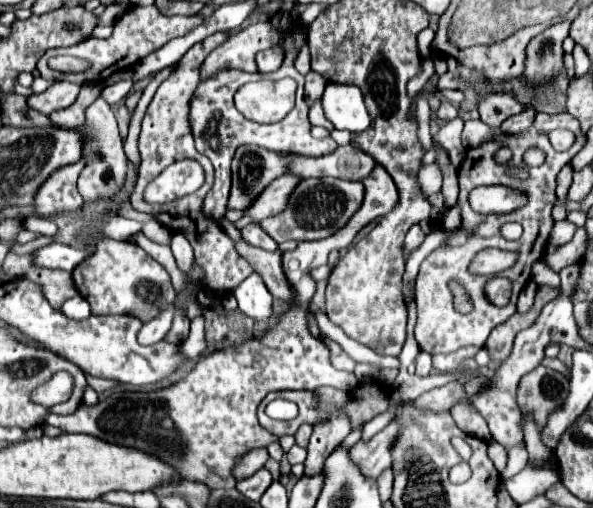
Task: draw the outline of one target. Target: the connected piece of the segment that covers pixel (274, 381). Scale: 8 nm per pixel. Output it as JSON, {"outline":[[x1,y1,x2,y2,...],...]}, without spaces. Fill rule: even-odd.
{"outline":[[376,164,374,170,370,172,370,178,364,178,362,184,364,184,366,196,364,196,362,206,354,214,354,218,350,218,350,224,346,224,342,230,338,230,338,234,332,234,330,238,322,238,318,242,298,242,298,246,292,252,282,254,282,270,286,274,286,280,290,282,290,288,294,290,294,302,284,314,280,314,280,318,274,326,266,328,266,332,260,338,244,340,238,346,228,346,228,348,220,348,220,350,206,354,204,358,200,358,196,362,196,366,186,374,186,378,182,378,180,382,176,382,168,388,150,390,150,392,120,392,120,394,114,392,94,406,80,404,78,410,70,416,50,414,46,424,58,426,62,432,68,432,68,434,82,432,82,434,102,438,104,442,116,442,118,446,146,450,146,452,154,454,156,458,162,458,162,462,166,462,168,466,178,468,178,474,182,474,182,478,186,478,186,480,202,482,210,488,234,488,236,480,232,476,232,466,238,462,238,458,242,454,246,454,246,450,262,448,262,446,268,446,270,442,278,440,274,434,264,430,256,418,256,408,268,392,316,390,318,386,334,386,340,390,352,390,352,386,358,384,358,378,352,372,340,372,330,364,330,352,318,338,314,338,308,332,306,316,308,316,310,300,316,292,316,280,312,278,310,272,328,262,330,250,348,248,362,226,366,226,374,218,388,214,398,202,398,188,392,182,390,174,382,166]]}

